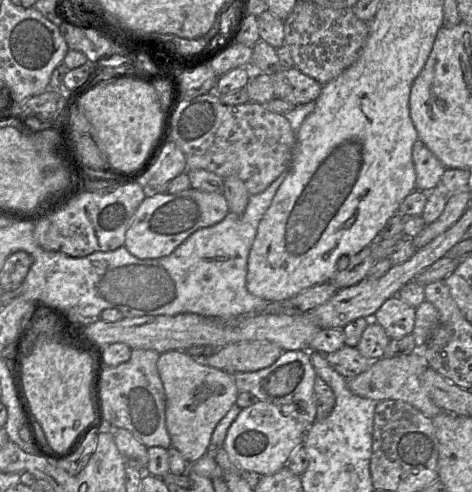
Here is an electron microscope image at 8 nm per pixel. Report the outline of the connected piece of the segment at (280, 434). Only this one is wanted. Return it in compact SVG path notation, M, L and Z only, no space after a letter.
M257 401L241 409L227 431L223 447L230 460L242 472L271 475L285 467L293 452L302 447L307 429L278 406Z

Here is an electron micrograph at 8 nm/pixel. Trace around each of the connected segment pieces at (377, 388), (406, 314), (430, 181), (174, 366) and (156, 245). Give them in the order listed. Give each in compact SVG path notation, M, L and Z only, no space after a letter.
M421 350L409 355L394 358L380 358L372 361L369 368L353 378L347 378L347 387L362 398L376 401L401 400L419 410L425 417L432 419L442 412L433 403L422 385L422 374L429 367L428 361Z
M397 296L387 299L373 315L373 320L385 330L390 339L400 339L413 332L416 308Z
M420 139L413 145L412 158L416 172L416 189L424 192L437 189L446 167Z
M186 351L160 353L157 360L157 370L165 392L165 421L171 446L176 448L188 463L193 463L207 453L216 425L234 405L240 392L231 374L198 363Z
M193 188L176 194L157 193L146 197L134 213L125 235L124 247L139 259L157 259L170 255L198 229L221 222L228 214L223 194Z

